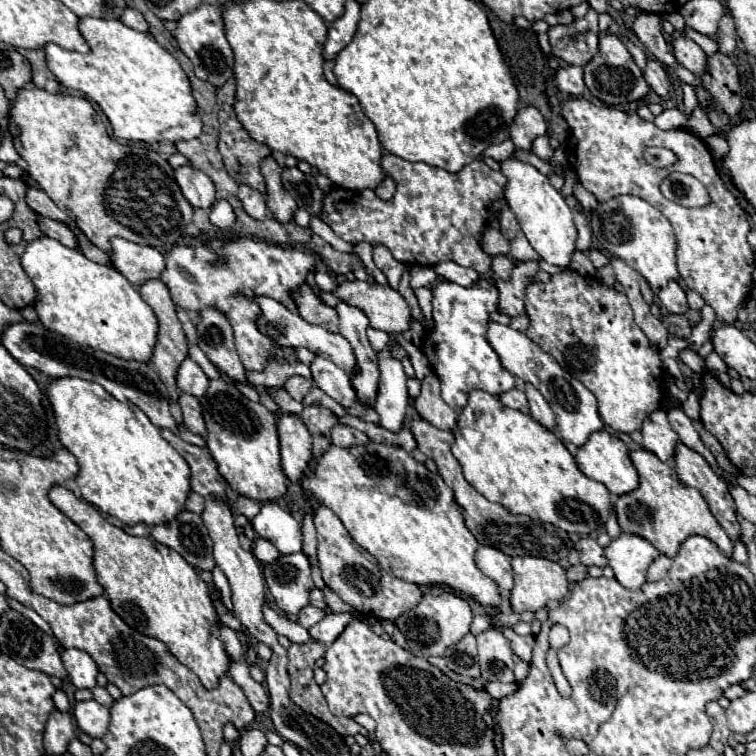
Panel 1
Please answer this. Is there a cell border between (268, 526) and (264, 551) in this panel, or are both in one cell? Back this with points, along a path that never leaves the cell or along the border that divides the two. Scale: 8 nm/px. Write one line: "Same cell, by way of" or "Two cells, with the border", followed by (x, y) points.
Two cells, with the border (258, 538), (267, 539), (267, 541), (273, 543), (273, 545), (275, 545), (275, 547), (277, 547), (277, 549), (282, 554)

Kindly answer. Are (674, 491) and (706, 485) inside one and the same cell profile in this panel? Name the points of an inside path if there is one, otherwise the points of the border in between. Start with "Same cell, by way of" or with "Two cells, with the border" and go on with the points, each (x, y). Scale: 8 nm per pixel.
Two cells, with the border (673, 463), (681, 485), (697, 488), (697, 491), (701, 493), (703, 499), (707, 502), (713, 517), (723, 527), (729, 539), (734, 542)

